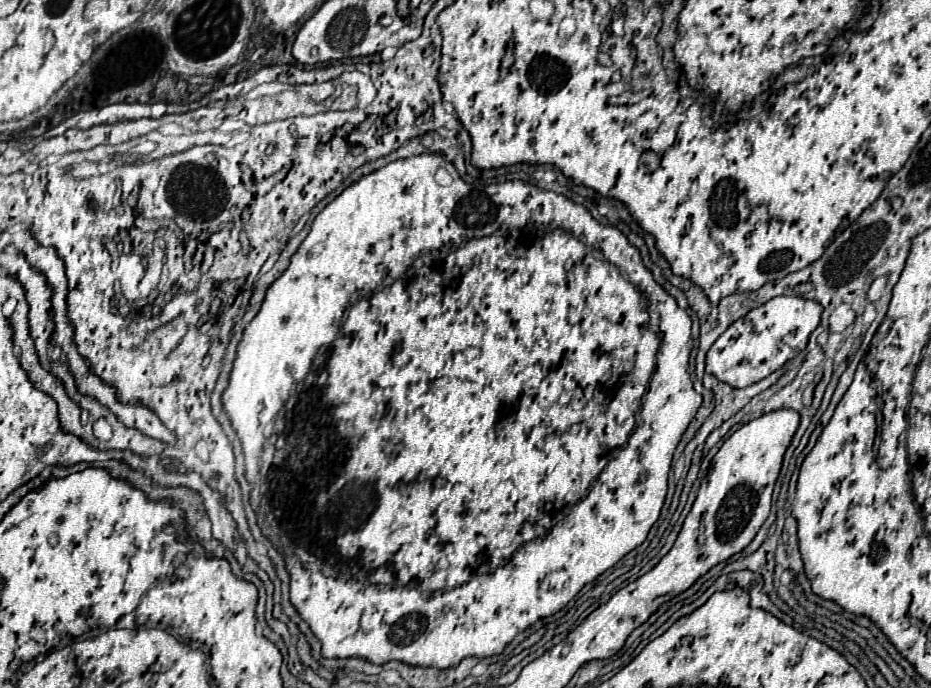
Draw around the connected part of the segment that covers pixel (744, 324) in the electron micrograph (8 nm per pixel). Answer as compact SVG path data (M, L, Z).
M776 296L768 300L730 324L712 344L706 354L706 372L734 388L746 388L760 382L806 348L810 334L820 324L820 314L822 306L818 302L800 296Z

